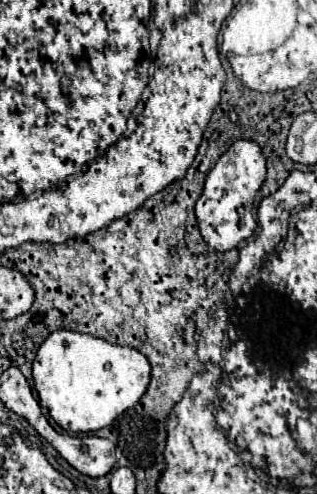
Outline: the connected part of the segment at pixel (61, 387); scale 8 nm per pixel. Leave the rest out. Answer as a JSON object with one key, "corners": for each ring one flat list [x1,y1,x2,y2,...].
{"corners":[[65,329,51,333,33,361,39,403,49,409,51,419,67,433,93,433,111,425,117,415,137,405,149,379,149,361,137,349]]}

